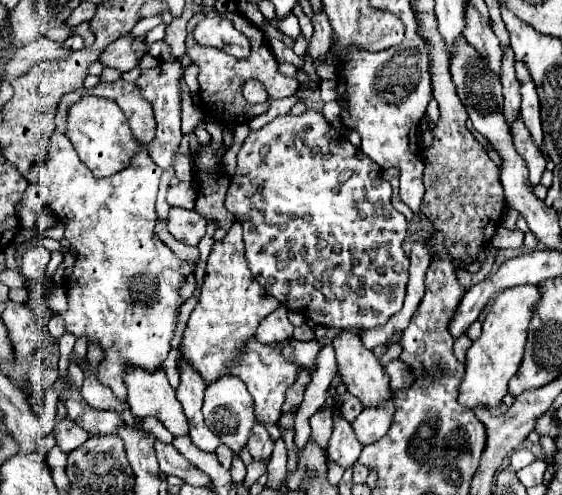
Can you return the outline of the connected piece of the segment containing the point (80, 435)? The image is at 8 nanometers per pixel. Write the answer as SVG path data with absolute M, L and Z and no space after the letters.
M63 418L61 422L55 424L53 428L53 436L57 440L57 446L63 450L63 452L73 452L75 448L79 448L87 438L89 438L89 432L83 430L81 426L77 426L73 420L69 418Z

